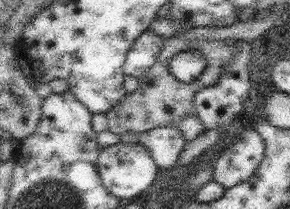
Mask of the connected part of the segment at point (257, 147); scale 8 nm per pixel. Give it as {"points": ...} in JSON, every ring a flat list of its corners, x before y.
{"points":[[249,130,242,136,222,153,216,163,216,181,228,189,251,180,265,160,267,142,261,132]]}

